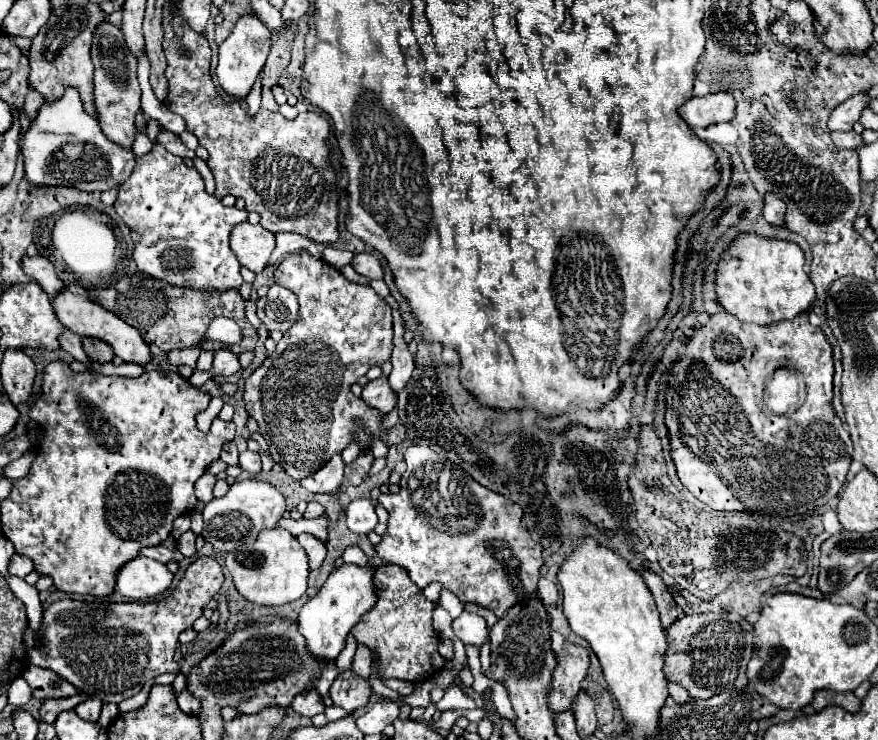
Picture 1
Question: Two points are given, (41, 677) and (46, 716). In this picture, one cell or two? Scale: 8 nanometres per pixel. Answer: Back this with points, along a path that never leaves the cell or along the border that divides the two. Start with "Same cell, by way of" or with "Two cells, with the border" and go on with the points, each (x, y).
Two cells, with the border (44, 701), (50, 699), (70, 698), (71, 696), (76, 696), (81, 693)

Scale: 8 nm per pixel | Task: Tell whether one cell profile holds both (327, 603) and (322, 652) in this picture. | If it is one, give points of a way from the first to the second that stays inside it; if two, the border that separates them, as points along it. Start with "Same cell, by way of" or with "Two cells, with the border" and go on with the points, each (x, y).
Same cell, by way of (317, 648)

